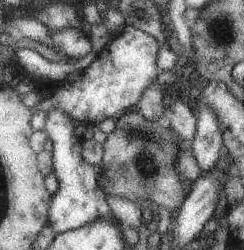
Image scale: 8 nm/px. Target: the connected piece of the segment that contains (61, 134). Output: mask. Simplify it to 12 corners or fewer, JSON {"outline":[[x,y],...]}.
{"outline":[[47,111],[53,144],[47,224],[55,234],[97,219],[120,225],[81,157],[79,124]]}

